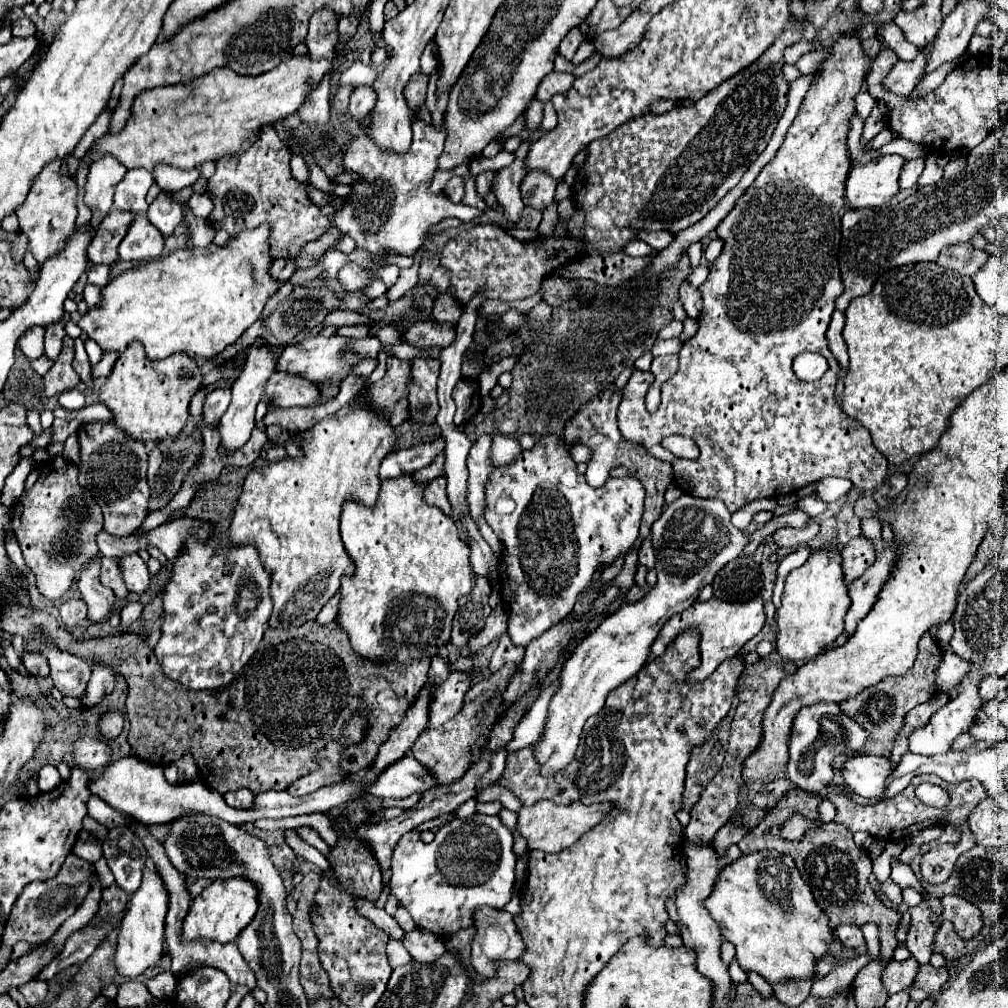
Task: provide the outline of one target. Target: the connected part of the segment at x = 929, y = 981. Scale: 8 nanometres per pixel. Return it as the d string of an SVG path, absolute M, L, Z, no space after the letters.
M931 965L919 967L919 973L917 973L917 977L915 977L913 985L911 985L913 989L909 991L911 1001L921 1003L923 999L933 997L935 993L939 993L943 983L947 983L947 979L949 979L947 967L941 967L941 969L935 969Z

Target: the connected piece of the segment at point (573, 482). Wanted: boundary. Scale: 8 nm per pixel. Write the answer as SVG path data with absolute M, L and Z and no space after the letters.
M553 433L543 435L543 437L533 445L533 449L529 449L529 451L523 449L509 465L505 465L505 467L495 467L495 469L491 471L491 475L489 475L487 485L485 485L485 501L487 501L487 507L485 507L485 513L483 513L483 515L485 515L487 525L493 529L493 533L495 533L495 535L499 537L499 541L503 543L503 557L501 557L501 565L499 565L499 583L503 583L501 597L503 597L503 603L507 605L507 609L509 609L509 637L511 637L511 641L513 641L515 645L521 645L521 647L529 645L529 641L537 639L541 633L545 633L545 631L547 631L549 627L553 627L555 623L567 619L567 617L571 615L571 611L573 611L577 593L579 593L581 589L585 589L585 585L589 585L589 581L593 579L593 575L595 575L601 567L613 563L621 553L627 553L627 551L633 547L633 543L635 543L635 539L637 539L637 535L639 535L639 523L641 523L641 515L643 515L643 497L645 497L645 489L643 489L641 481L635 479L635 477L623 477L623 479L609 479L609 481L605 481L601 487L591 487L591 485L587 485L585 477L577 473L577 465L575 465L575 461L571 459L571 453L569 453L571 447L573 447L573 443L567 445L561 437L557 437L557 435L553 435Z

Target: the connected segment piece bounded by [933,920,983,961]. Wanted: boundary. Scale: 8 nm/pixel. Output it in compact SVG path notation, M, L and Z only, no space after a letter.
M946 920L935 934L933 951L943 955L947 961L955 961L973 953L973 949L976 949L982 940L977 937L969 940L961 939L952 928L952 923Z

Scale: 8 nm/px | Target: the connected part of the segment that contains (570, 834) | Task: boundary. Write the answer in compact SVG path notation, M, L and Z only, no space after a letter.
M539 801L531 807L521 807L517 811L517 831L525 837L529 849L541 849L545 853L559 853L565 847L573 845L583 833L595 827L601 819L605 819L609 809L611 809L609 803L583 805L581 801L575 801L573 805L555 805L553 801Z

